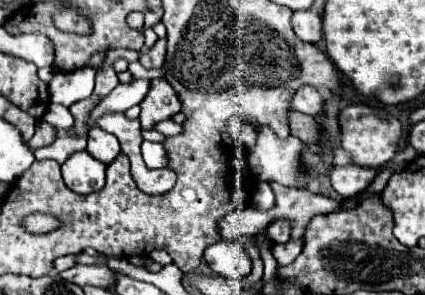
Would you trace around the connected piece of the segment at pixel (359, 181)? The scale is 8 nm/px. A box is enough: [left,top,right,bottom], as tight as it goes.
[329,163,377,197]

